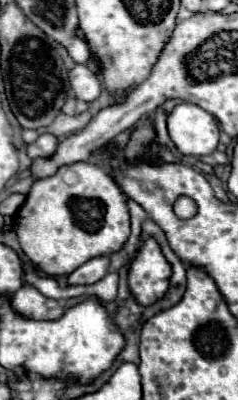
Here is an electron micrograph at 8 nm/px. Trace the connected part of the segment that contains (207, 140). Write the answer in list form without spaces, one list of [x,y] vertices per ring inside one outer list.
[[[177,105],[167,119],[167,127],[171,141],[183,155],[211,155],[219,145],[219,125],[199,105]]]

